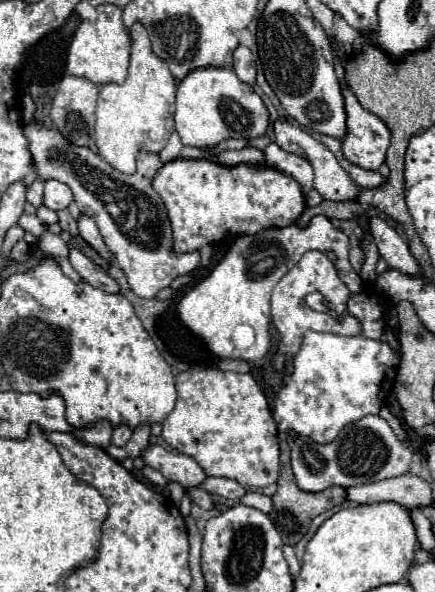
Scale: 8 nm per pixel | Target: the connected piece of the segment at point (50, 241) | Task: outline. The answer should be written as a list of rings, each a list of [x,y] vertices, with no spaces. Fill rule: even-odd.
[[[45,233],[41,239],[39,239],[39,249],[47,255],[55,255],[55,257],[69,257],[69,247],[67,243],[55,235],[55,233]]]

